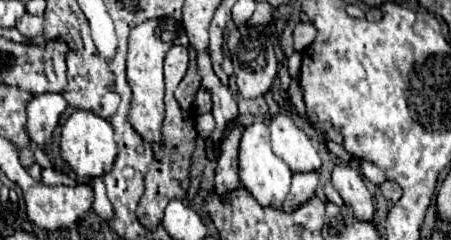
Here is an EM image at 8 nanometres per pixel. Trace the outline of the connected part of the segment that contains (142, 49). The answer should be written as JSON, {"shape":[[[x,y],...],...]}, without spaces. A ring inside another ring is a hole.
{"shape":[[[155,18],[147,20],[131,30],[129,36],[129,56],[127,56],[127,82],[133,90],[129,122],[131,126],[143,136],[143,140],[157,144],[161,140],[161,126],[163,126],[163,58],[171,50],[171,46],[179,44],[183,24],[173,18]]]}

